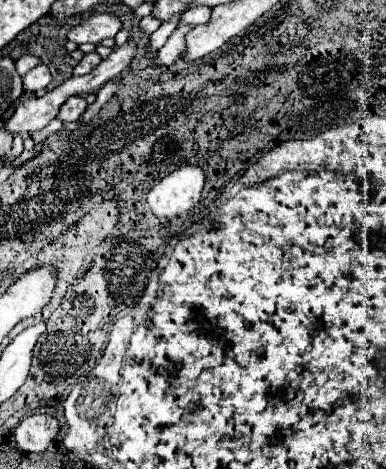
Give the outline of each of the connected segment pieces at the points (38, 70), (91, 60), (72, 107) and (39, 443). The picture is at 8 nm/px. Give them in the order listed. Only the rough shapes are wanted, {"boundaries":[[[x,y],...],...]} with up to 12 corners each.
{"boundaries":[[[38,65],[24,75],[30,93],[46,89],[50,71]],[[96,51],[84,55],[74,75],[90,73],[102,59]],[[82,95],[68,97],[60,121],[78,121],[88,103]],[[50,415],[26,417],[13,431],[24,453],[46,451],[60,433]]]}

